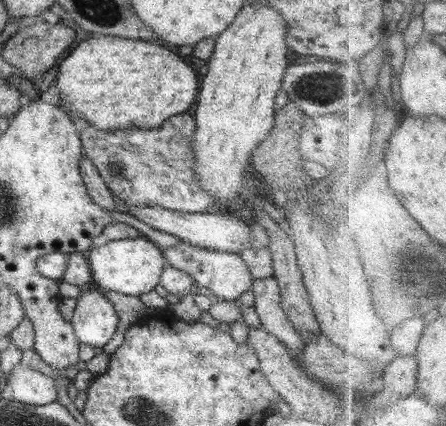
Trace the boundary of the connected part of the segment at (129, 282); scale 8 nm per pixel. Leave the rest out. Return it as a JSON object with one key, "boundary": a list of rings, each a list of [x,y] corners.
{"boundary":[[[145,236],[112,240],[105,246],[89,249],[85,254],[91,267],[91,274],[99,286],[104,290],[120,292],[127,296],[139,297],[141,294],[154,290],[160,282],[163,268],[167,265],[162,249],[157,248],[155,243]]]}

